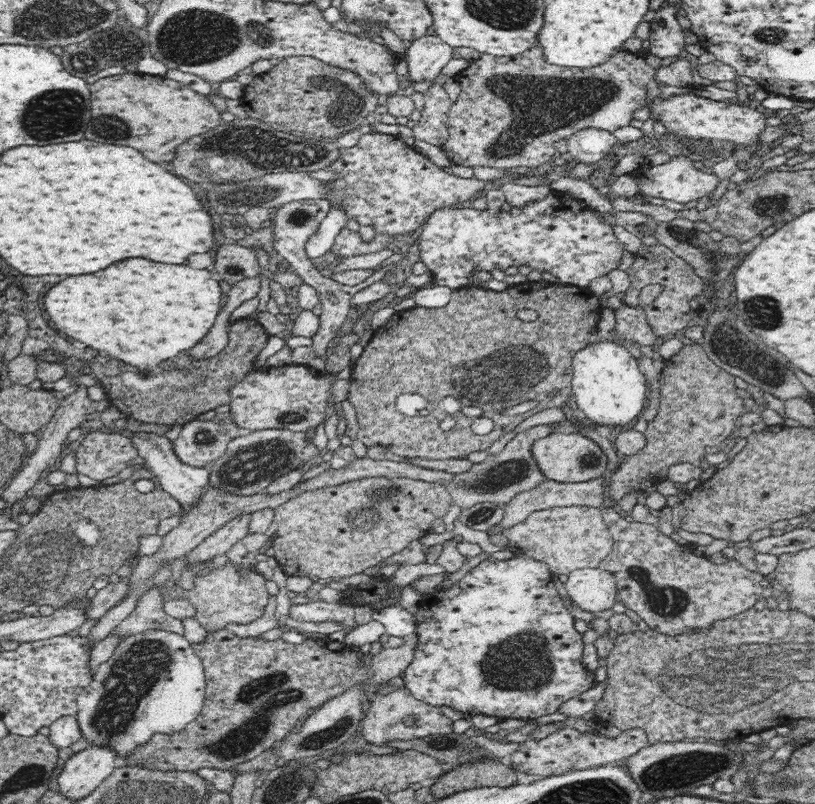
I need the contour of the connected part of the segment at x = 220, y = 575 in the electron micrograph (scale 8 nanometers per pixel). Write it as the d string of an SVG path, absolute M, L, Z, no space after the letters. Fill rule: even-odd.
M230 560L222 569L198 577L194 588L191 591L181 591L181 596L195 606L194 617L200 624L203 624L207 632L220 631L230 623L245 625L254 622L264 614L270 597L266 591L265 580L260 574L250 571L242 577Z

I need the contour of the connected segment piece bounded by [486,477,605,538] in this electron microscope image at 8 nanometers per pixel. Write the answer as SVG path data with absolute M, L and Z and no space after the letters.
M601 477L587 480L587 482L562 483L548 479L542 481L543 482L539 486L516 494L516 496L512 498L512 501L503 505L504 516L502 516L502 520L500 520L498 524L486 530L488 538L494 535L503 534L506 529L520 524L523 520L526 520L530 514L537 510L571 506L598 507L604 500L604 480Z

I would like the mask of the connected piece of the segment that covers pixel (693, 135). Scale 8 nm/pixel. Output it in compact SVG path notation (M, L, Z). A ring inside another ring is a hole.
M694 93L674 96L667 100L655 99L651 105L651 116L660 120L666 126L668 135L675 137L679 143L704 139L719 144L723 140L729 140L734 144L759 147L763 146L759 136L766 128L767 118L765 114L746 105L715 102L698 97Z

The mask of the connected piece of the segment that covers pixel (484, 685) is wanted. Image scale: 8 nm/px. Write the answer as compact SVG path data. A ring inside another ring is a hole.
M525 553L523 556L512 557L507 560L488 558L470 569L450 588L425 594L421 598L419 609L414 614L414 621L416 621L414 634L417 634L418 642L414 646L414 658L406 667L404 678L402 678L406 689L412 693L416 700L425 702L428 705L438 708L449 706L454 710L458 710L458 712L463 712L468 717L476 714L486 714L486 716L494 716L500 721L506 718L532 721L540 718L540 716L546 716L546 714L554 714L560 704L564 704L570 698L586 692L594 682L594 673L589 672L582 665L582 655L587 648L581 641L582 634L578 634L574 629L572 625L573 615L570 615L570 611L562 605L552 578L553 573L548 569L546 563L539 561L532 554Z

